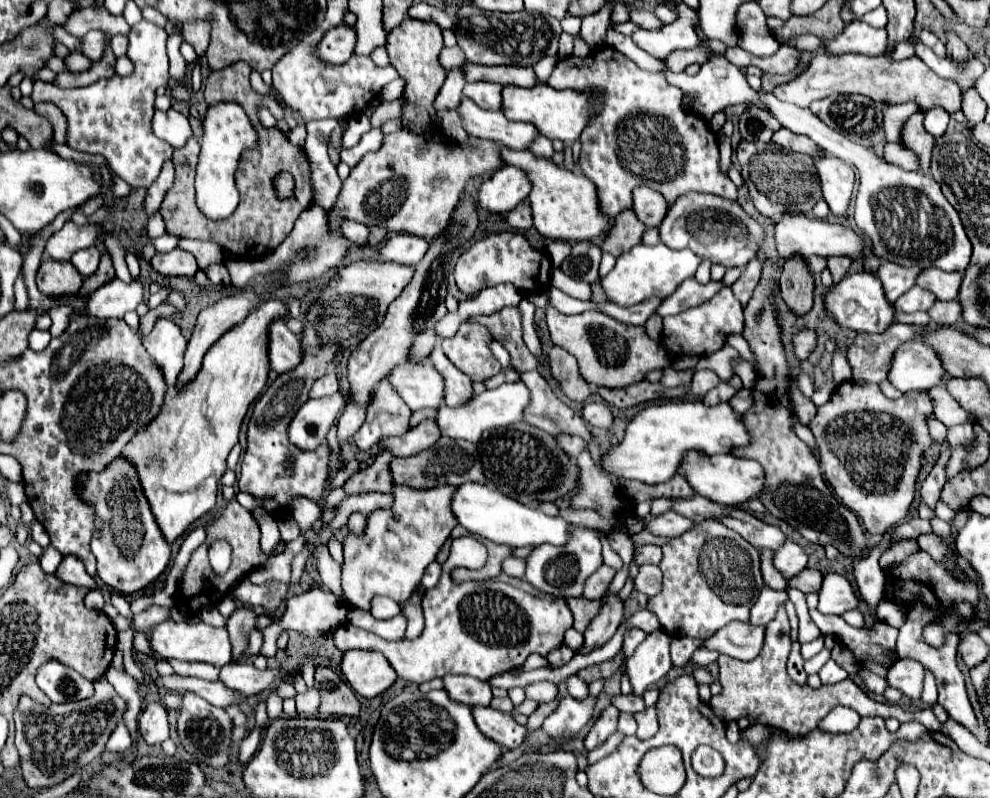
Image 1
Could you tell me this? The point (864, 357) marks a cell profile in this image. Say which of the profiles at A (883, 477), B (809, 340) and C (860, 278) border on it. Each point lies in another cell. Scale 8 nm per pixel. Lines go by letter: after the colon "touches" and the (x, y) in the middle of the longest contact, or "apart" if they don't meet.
A: touches (862, 386)
B: apart
C: touches (874, 332)

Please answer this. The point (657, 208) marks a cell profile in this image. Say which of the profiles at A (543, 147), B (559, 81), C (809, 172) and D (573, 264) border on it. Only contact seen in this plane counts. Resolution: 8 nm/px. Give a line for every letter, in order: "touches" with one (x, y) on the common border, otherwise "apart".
A: apart
B: touches (649, 187)
C: apart
D: apart

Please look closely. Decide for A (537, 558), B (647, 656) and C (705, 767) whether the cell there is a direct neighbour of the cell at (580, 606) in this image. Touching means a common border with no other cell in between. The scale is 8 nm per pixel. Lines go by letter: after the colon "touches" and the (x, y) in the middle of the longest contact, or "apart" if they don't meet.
A: touches (574, 597)
B: apart
C: apart

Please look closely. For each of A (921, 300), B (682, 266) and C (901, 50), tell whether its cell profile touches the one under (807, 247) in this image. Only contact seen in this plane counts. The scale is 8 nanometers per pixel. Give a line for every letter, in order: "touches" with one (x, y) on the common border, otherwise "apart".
A: apart
B: apart
C: apart

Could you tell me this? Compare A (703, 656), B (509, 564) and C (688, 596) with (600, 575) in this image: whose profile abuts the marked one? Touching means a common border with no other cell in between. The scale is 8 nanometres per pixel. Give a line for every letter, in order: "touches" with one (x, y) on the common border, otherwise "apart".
A: apart
B: apart
C: apart

